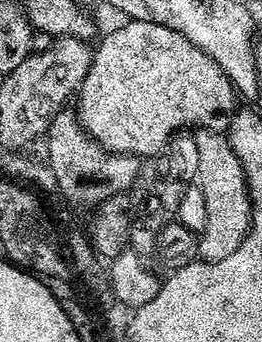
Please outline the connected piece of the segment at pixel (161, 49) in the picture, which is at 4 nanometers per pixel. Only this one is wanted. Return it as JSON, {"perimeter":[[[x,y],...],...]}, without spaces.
{"perimeter":[[[126,20],[123,23],[123,26],[119,30],[112,31],[99,46],[96,46],[88,76],[82,81],[82,88],[76,95],[76,103],[78,102],[78,106],[76,105],[76,113],[79,120],[82,121],[84,129],[103,148],[111,150],[113,154],[136,154],[139,156],[161,155],[169,147],[171,139],[176,134],[190,128],[186,126],[219,132],[229,131],[230,122],[234,118],[234,111],[239,109],[240,102],[238,101],[240,101],[240,98],[230,82],[230,77],[227,76],[225,70],[220,68],[220,64],[216,64],[216,60],[212,60],[212,56],[200,52],[200,48],[196,48],[196,44],[192,44],[192,40],[188,40],[188,36],[184,36],[181,32],[172,32],[172,28],[164,28],[164,24],[136,22],[133,20]]]}

